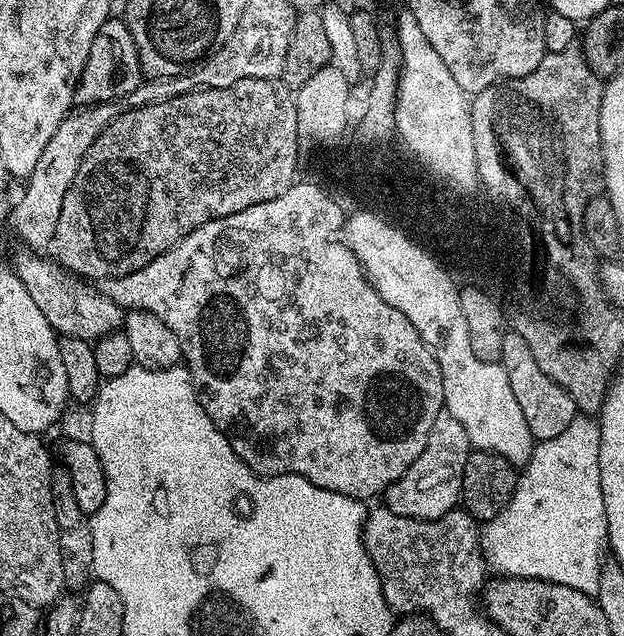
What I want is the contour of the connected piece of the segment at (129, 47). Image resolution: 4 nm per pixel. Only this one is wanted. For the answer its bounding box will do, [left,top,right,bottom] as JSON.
[76,18,142,106]

